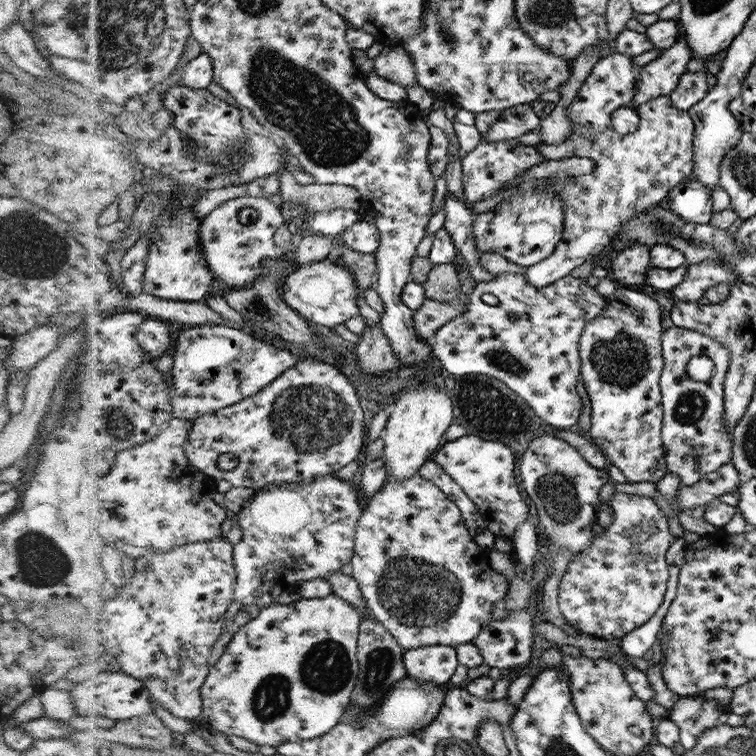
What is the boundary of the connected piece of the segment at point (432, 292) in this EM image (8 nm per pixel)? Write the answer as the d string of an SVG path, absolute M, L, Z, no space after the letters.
M452 263L434 264L422 285L425 288L425 296L438 302L455 302L461 298L458 273Z

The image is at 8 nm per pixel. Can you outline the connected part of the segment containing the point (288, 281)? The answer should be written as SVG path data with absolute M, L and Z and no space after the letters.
M330 258L314 264L297 265L282 282L283 297L294 307L296 312L309 321L325 327L344 325L348 320L359 315L356 298L361 292L347 266L340 266Z

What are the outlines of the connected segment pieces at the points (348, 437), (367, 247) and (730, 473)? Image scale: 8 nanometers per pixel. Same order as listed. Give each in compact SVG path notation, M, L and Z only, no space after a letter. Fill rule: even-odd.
M308 357L300 361L296 366L293 366L287 373L284 373L282 377L275 380L270 386L267 386L260 394L251 396L234 406L228 406L219 412L214 414L208 414L202 418L196 419L194 426L191 430L191 437L187 442L187 456L191 460L192 465L196 466L200 470L203 470L206 474L214 476L216 479L228 480L234 487L244 486L248 488L255 488L260 490L274 483L309 483L314 482L321 476L328 476L329 474L335 474L337 470L350 464L352 460L356 460L356 456L362 452L362 446L364 446L364 412L360 408L360 402L358 402L358 394L354 390L354 386L350 384L350 380L340 372L340 367L329 360L320 360ZM222 454L236 455L239 459L239 464L236 468L226 471L220 469L220 456Z
M361 220L341 232L338 242L361 254L375 254L382 241L378 228L373 222Z
M731 463L722 464L694 484L679 486L675 498L684 511L697 506L707 506L718 500L721 494L736 490L742 484L737 468Z

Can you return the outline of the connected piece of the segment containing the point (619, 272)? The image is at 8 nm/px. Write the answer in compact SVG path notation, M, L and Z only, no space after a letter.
M636 244L634 248L626 248L612 261L609 276L621 286L647 284L646 273L652 266L648 246Z

